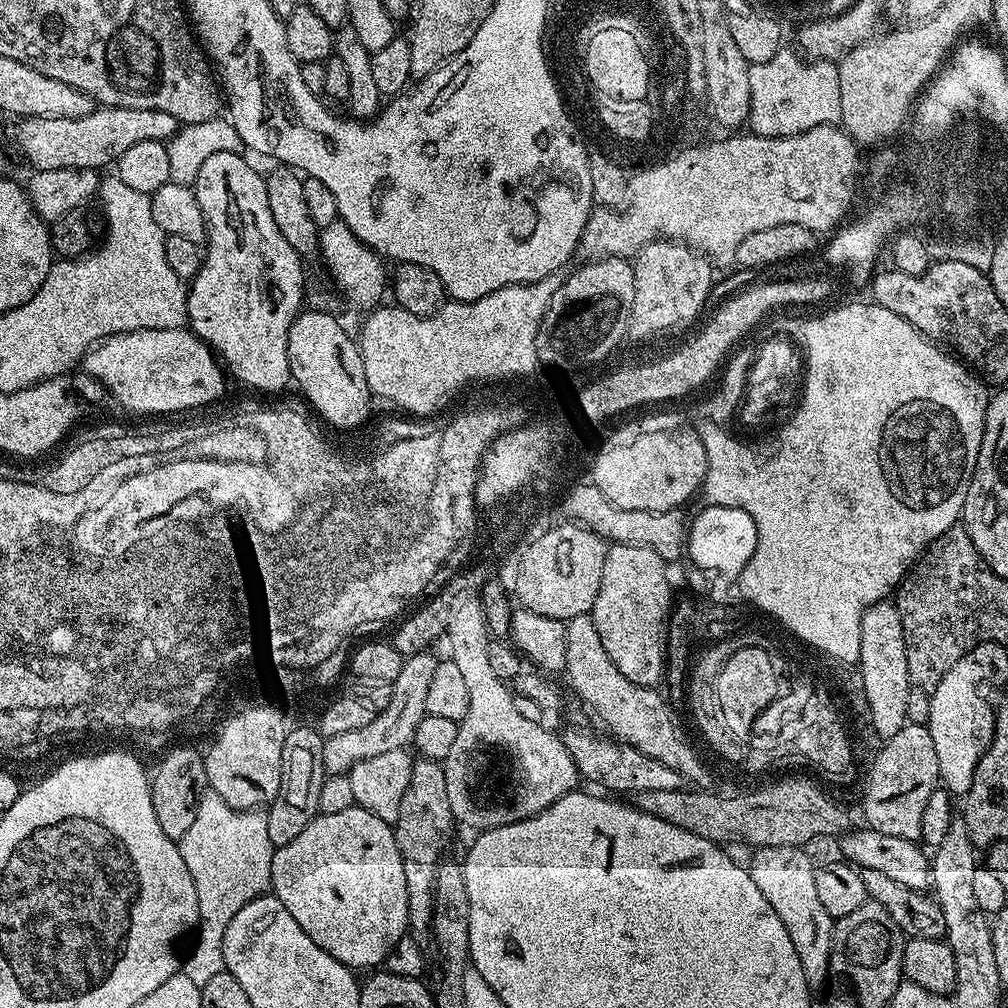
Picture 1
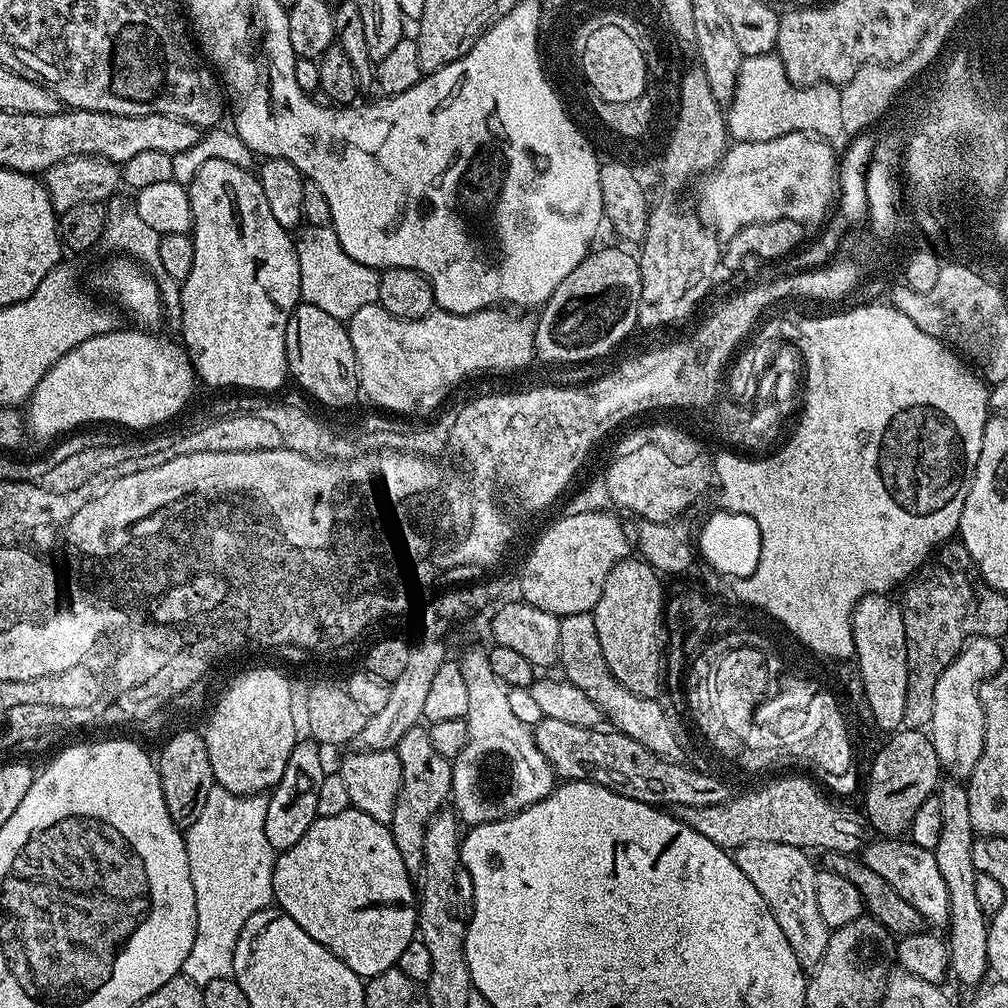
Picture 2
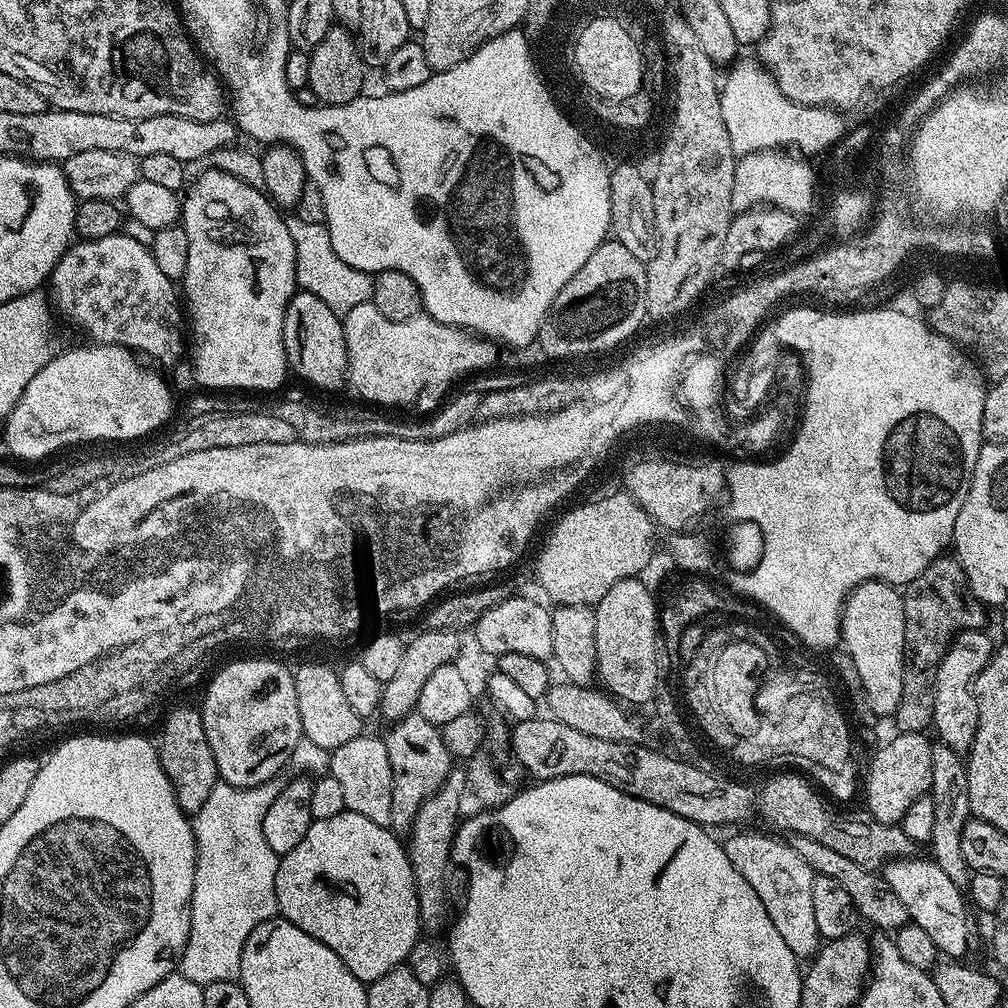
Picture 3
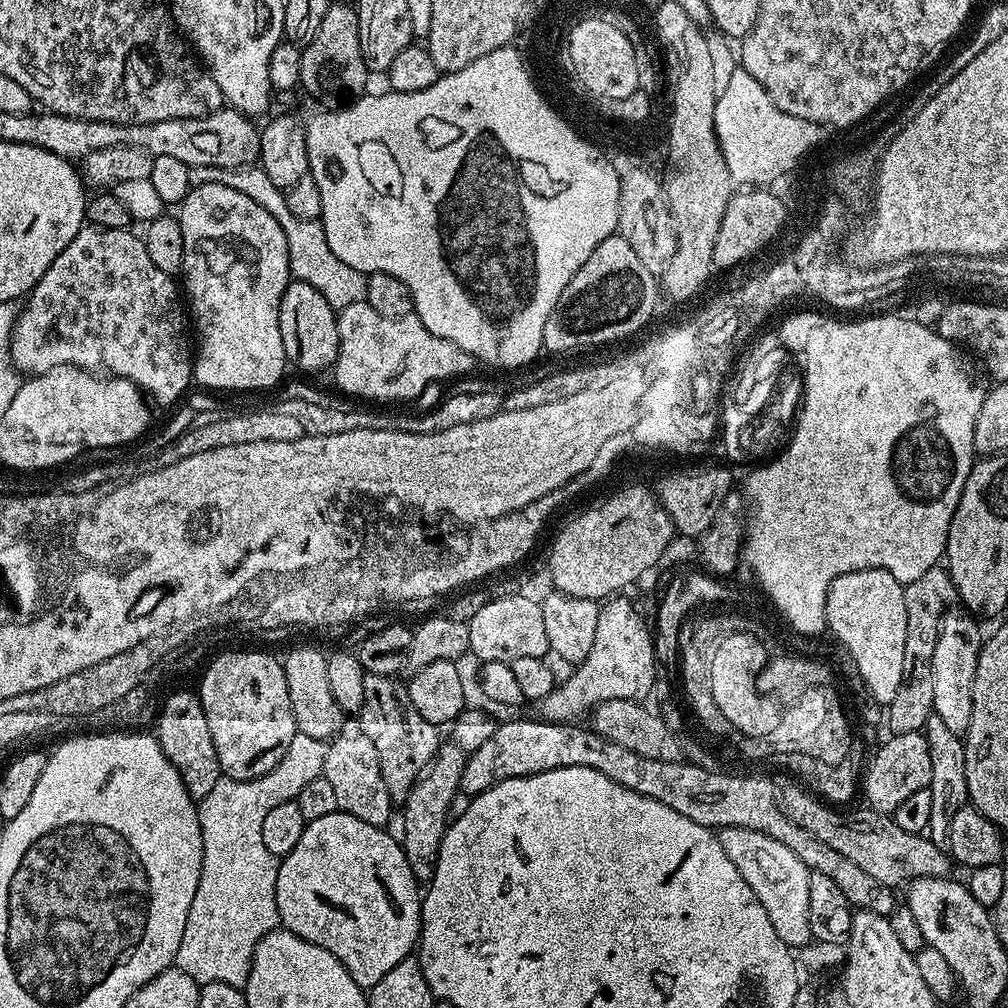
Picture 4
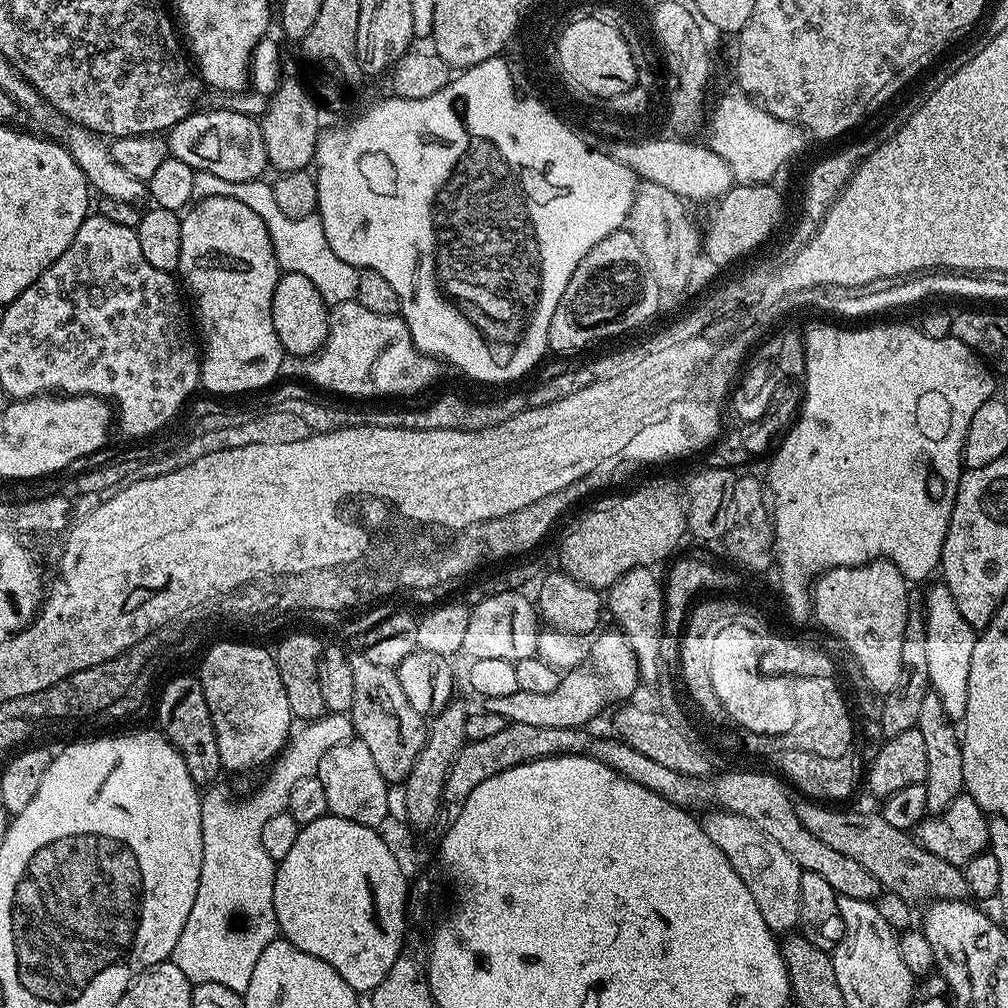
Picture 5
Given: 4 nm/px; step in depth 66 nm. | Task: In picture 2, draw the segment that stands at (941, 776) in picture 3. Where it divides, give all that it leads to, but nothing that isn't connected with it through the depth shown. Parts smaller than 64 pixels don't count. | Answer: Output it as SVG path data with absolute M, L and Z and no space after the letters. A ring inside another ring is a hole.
M951 778L939 785L935 795L942 806L942 835L938 838L935 850L936 861L950 894L950 914L946 925L950 972L960 984L979 986L985 983L987 976L984 975L989 975L990 972L986 950L989 917L984 915L982 906L978 906L978 897L974 890L978 873L974 870L974 858L970 858L974 839L970 826L970 798L967 787L961 781Z

